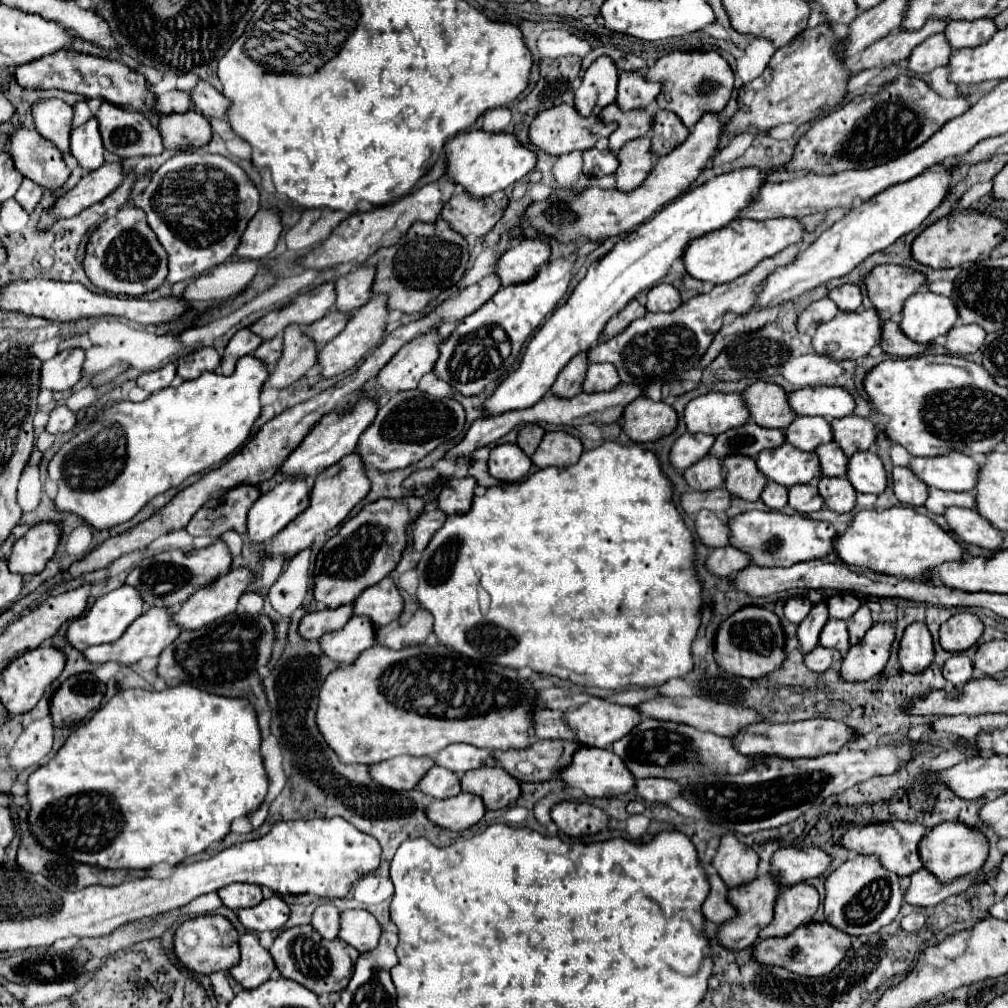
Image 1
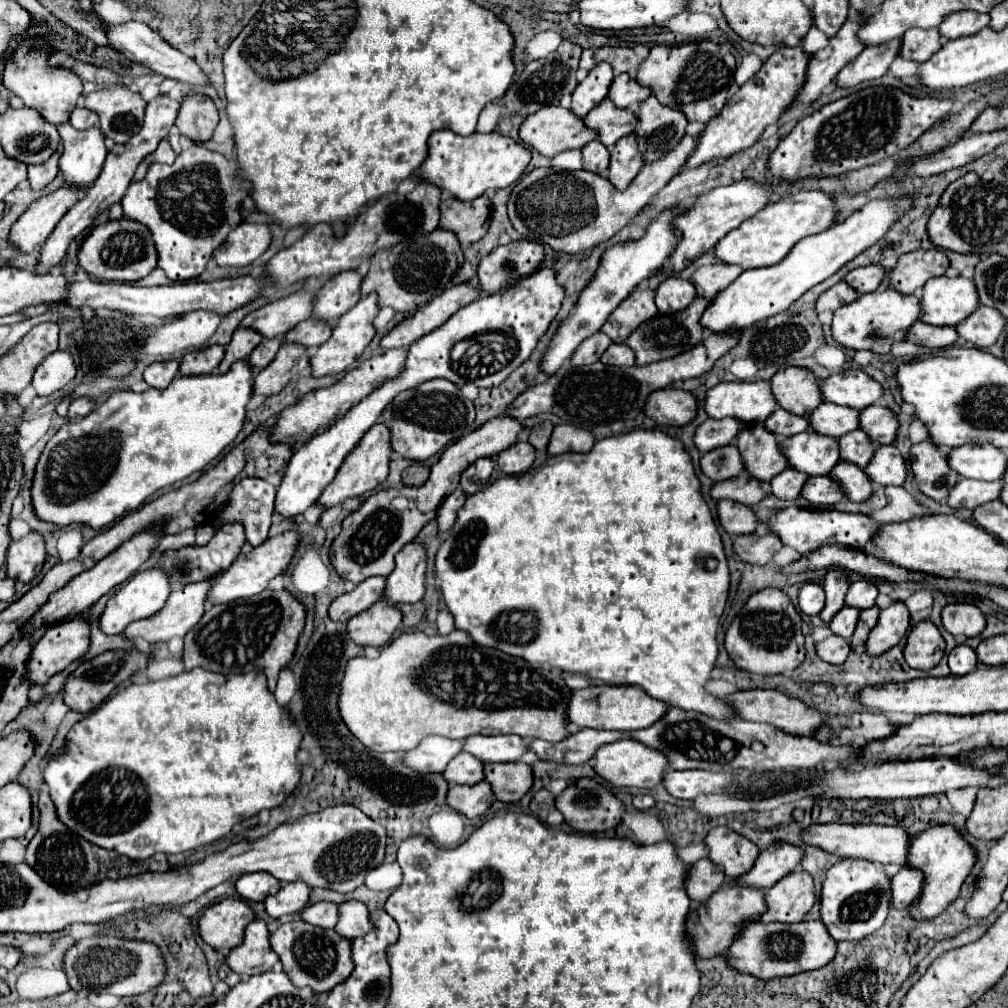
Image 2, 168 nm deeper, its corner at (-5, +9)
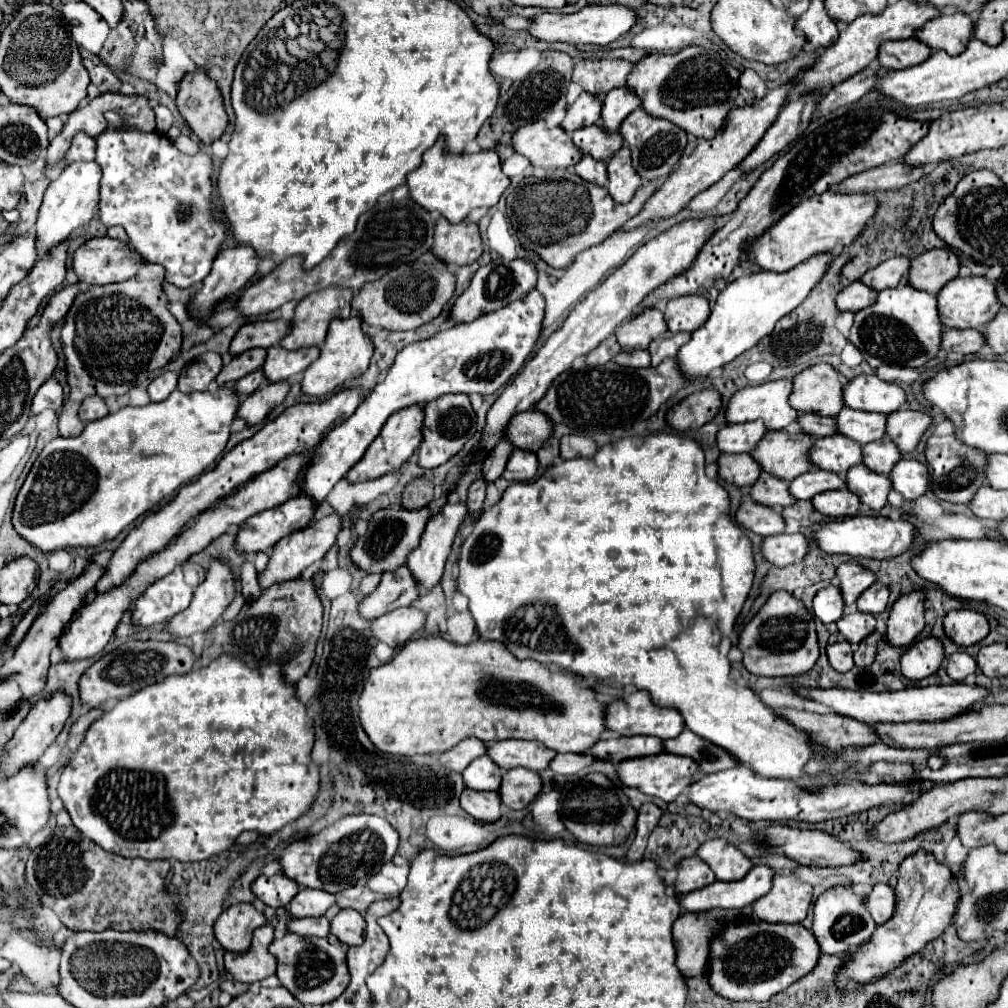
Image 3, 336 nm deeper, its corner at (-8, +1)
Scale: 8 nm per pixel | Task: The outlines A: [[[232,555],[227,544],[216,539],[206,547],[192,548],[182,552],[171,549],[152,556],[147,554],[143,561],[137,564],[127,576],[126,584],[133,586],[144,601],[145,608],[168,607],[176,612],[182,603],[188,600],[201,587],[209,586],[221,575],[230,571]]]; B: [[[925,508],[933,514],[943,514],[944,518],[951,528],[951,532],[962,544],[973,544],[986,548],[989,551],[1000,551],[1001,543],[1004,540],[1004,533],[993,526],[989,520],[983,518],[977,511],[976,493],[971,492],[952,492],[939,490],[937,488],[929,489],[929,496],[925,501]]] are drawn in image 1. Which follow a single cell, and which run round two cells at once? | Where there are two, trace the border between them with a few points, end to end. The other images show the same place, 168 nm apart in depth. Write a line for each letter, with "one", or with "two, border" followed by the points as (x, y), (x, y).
A: one
B: two, border (976, 509), (951, 506), (944, 512), (944, 515)

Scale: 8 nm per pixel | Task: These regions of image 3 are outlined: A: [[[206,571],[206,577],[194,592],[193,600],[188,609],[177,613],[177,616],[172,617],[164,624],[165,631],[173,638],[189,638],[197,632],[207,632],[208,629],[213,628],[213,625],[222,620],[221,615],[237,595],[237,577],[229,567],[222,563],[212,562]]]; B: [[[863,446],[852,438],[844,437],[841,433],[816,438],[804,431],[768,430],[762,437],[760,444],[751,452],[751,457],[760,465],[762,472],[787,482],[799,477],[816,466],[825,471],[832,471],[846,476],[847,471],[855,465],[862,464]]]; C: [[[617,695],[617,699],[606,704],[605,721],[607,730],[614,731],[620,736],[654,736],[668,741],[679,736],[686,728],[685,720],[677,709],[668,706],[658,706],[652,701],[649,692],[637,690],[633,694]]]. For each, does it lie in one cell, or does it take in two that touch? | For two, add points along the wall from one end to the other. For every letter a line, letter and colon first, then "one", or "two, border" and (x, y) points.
A: one
B: two, border (815, 437), (809, 452), (809, 459), (814, 465)
C: one

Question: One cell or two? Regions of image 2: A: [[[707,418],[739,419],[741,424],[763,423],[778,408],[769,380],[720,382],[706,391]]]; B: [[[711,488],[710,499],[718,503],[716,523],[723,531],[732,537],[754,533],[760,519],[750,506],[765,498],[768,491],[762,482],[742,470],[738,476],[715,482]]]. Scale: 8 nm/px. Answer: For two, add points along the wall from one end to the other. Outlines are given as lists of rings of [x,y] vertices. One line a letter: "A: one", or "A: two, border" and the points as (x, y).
A: one
B: two, border (717, 502), (720, 498), (727, 498), (749, 506)

